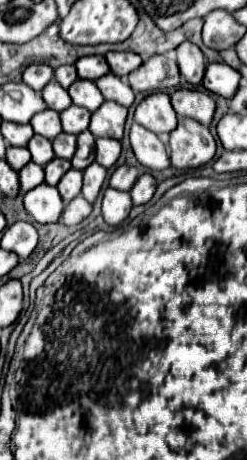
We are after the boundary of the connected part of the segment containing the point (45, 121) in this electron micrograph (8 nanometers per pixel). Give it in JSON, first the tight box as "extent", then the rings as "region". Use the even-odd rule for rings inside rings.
{"extent":[30,110,62,138],"region":[[[44,110],[44,112],[38,112],[32,120],[30,120],[32,128],[36,134],[44,136],[44,138],[56,138],[60,132],[62,132],[62,126],[60,126],[60,116],[58,112],[54,110]]]}

